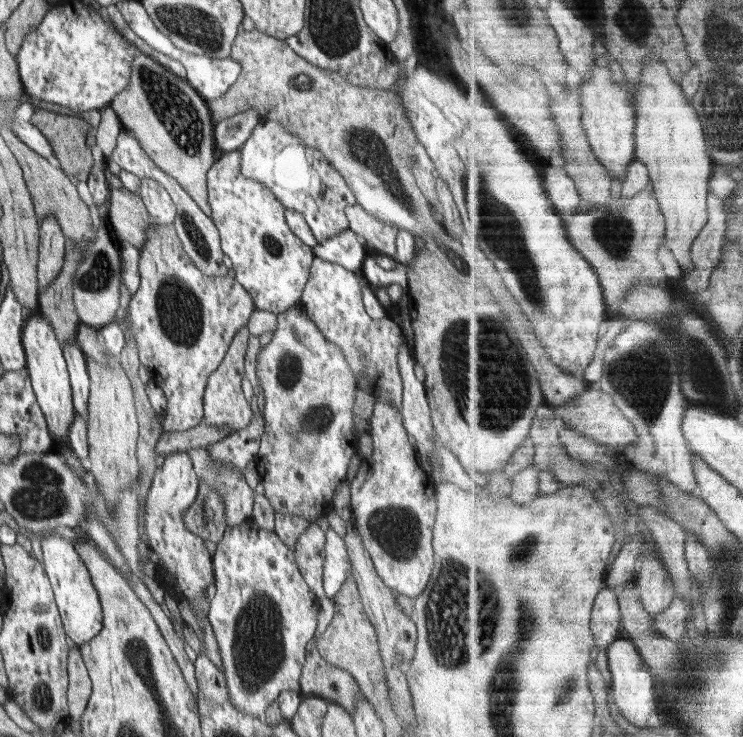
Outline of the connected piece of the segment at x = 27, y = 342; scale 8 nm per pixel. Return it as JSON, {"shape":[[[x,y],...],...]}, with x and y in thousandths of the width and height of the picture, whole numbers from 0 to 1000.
{"shape":[[[54,423],[36,427],[30,450],[30,468],[35,478],[35,499],[40,510],[42,525],[63,573],[63,581],[77,607],[94,607],[92,589],[94,589],[94,578],[100,573],[101,554],[90,491],[71,445],[67,444],[66,436],[54,427]]]}

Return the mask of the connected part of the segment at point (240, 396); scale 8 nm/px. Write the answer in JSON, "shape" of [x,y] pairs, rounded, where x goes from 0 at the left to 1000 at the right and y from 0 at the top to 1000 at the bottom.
{"shape":[[[326,444],[315,456],[304,483],[296,493],[296,498],[280,513],[275,533],[275,575],[304,579],[304,582],[312,582],[312,586],[322,586],[323,582],[331,579],[339,571],[339,551],[336,544],[331,543],[324,526],[326,513],[330,512],[328,486],[334,461],[334,444]]]}

